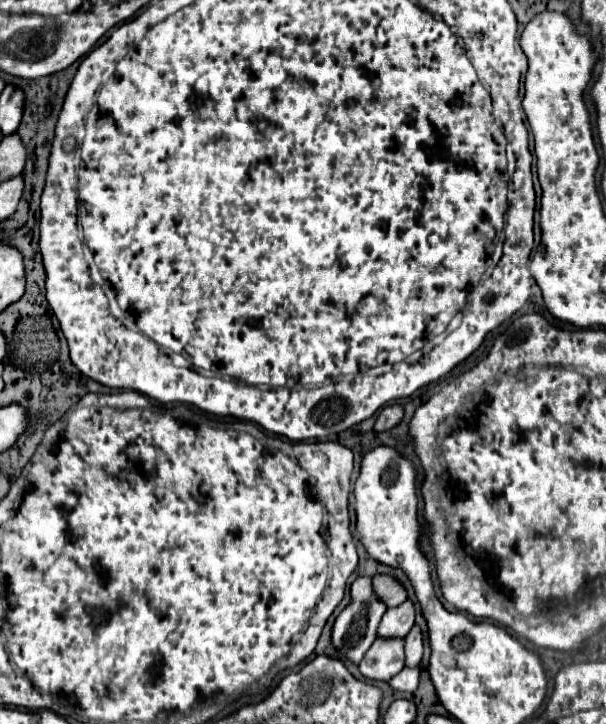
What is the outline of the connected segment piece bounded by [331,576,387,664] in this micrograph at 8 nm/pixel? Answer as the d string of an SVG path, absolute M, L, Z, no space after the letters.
M357 578L351 584L351 602L347 604L347 608L335 618L333 622L333 630L331 630L331 644L335 646L335 650L339 654L343 654L347 660L351 660L353 664L359 664L361 658L365 656L365 652L369 650L369 646L373 644L373 640L377 638L377 626L381 622L381 616L385 614L385 604L377 600L377 596L373 596L373 588L371 588L371 578Z

